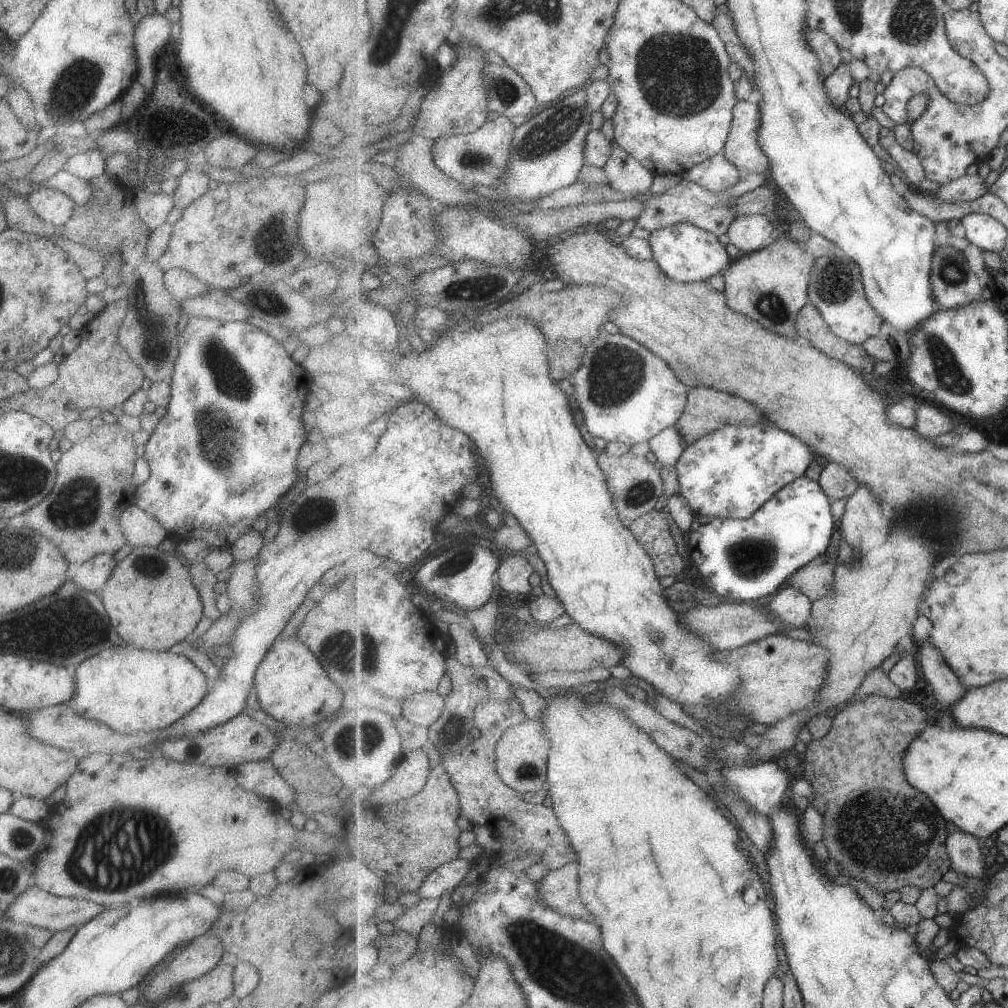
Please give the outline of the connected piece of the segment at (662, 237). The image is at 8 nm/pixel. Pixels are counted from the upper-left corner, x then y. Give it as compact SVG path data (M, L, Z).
M679 223L655 231L649 239L653 249L653 259L664 270L664 274L668 274L674 281L680 283L692 283L707 281L711 276L731 266L733 260L717 237L716 234L707 232L695 224Z

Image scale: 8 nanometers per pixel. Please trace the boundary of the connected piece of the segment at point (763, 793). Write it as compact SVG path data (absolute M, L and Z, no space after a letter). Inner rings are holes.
M775 760L755 765L751 768L727 768L723 771L725 782L731 792L751 804L759 814L773 816L785 803L795 771L781 769Z

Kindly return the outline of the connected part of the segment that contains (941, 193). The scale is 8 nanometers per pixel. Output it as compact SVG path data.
M977 173L965 175L957 180L942 183L936 192L931 192L933 198L941 202L971 202L985 196L987 179L981 178Z

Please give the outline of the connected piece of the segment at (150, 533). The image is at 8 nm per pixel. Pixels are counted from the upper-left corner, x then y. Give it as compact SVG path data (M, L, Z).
M134 504L127 505L119 513L119 528L131 546L156 547L167 537L163 526Z

